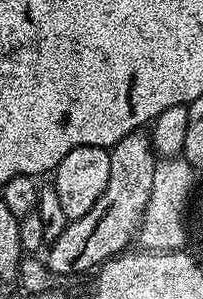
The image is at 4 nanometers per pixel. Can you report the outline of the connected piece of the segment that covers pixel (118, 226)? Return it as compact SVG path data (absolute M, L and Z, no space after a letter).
M140 129L121 137L110 152L109 182L105 185L105 193L97 197L97 205L93 205L85 217L70 220L65 233L50 244L51 252L50 247L46 252L47 268L57 277L79 275L82 271L94 272L108 259L126 252L136 238L145 205L149 205L149 193L153 193L153 173L157 162L155 148L151 145L150 134Z

